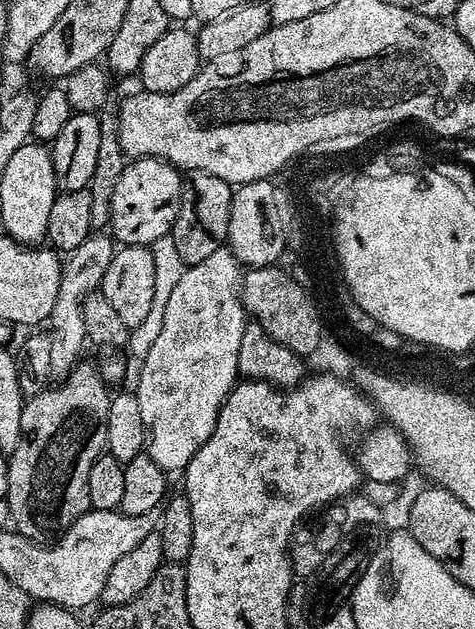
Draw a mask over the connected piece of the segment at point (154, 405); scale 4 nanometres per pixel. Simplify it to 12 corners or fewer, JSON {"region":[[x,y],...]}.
{"region":[[243,267],[173,282],[135,393],[147,453],[184,471],[238,381]]}

